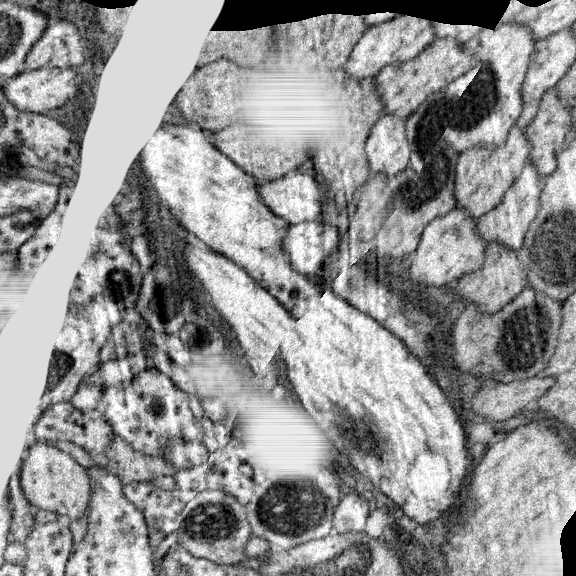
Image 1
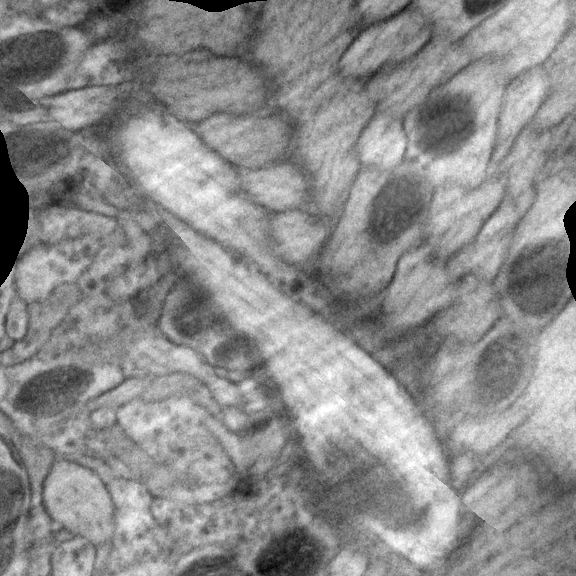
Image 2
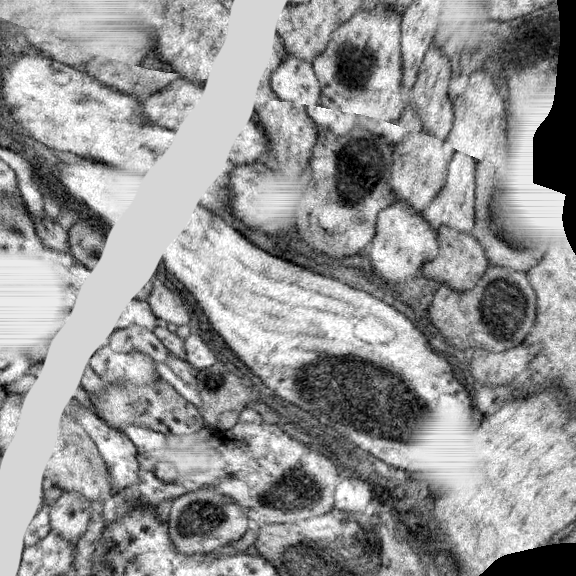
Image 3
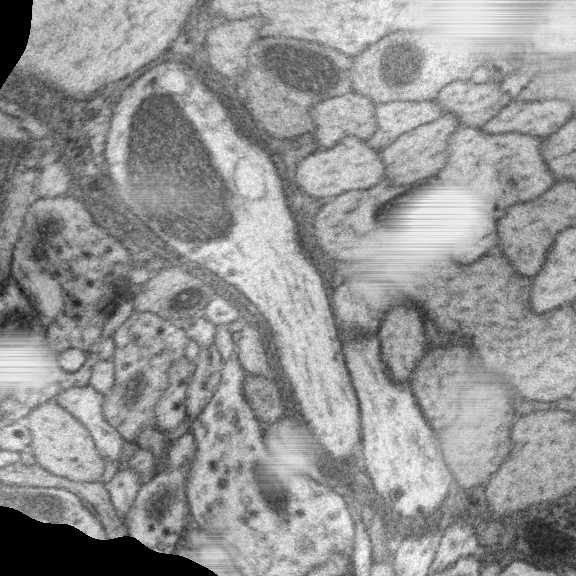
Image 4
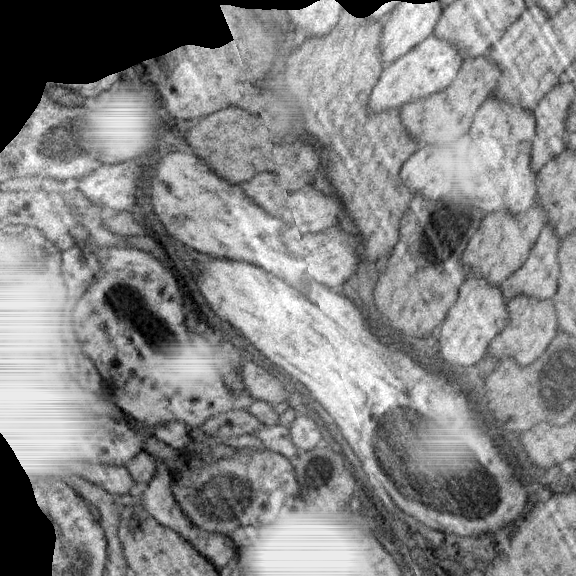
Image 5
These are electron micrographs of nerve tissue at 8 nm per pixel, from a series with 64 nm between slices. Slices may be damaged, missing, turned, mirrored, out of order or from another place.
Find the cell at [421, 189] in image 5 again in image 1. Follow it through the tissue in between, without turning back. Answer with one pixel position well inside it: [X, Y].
[389, 150]

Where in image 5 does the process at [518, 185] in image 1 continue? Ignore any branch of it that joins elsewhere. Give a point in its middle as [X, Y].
[540, 278]

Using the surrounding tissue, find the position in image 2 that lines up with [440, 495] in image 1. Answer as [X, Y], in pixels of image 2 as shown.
[449, 545]

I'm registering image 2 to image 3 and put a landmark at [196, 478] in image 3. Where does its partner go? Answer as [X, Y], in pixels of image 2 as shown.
[207, 537]

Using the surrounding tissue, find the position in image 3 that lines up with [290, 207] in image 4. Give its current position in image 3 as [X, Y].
[348, 291]

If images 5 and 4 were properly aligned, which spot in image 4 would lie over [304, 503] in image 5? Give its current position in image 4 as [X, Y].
[141, 316]

